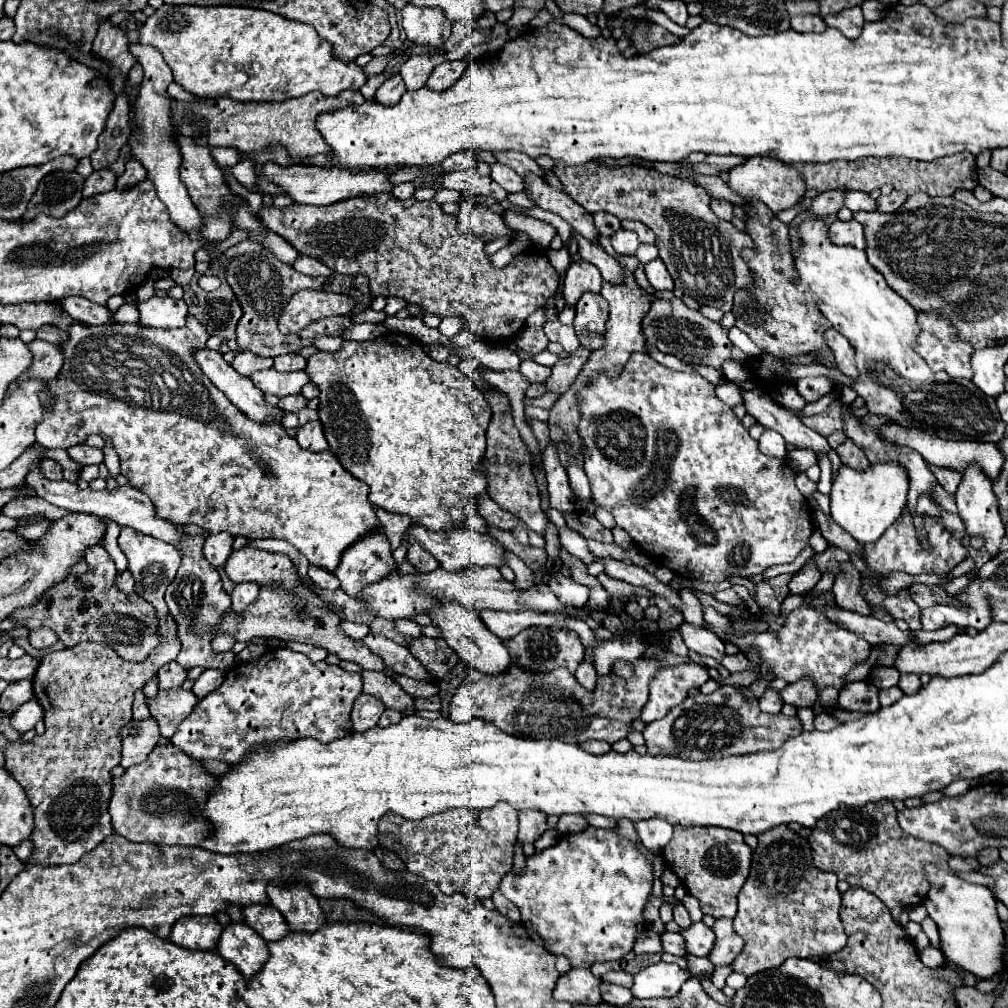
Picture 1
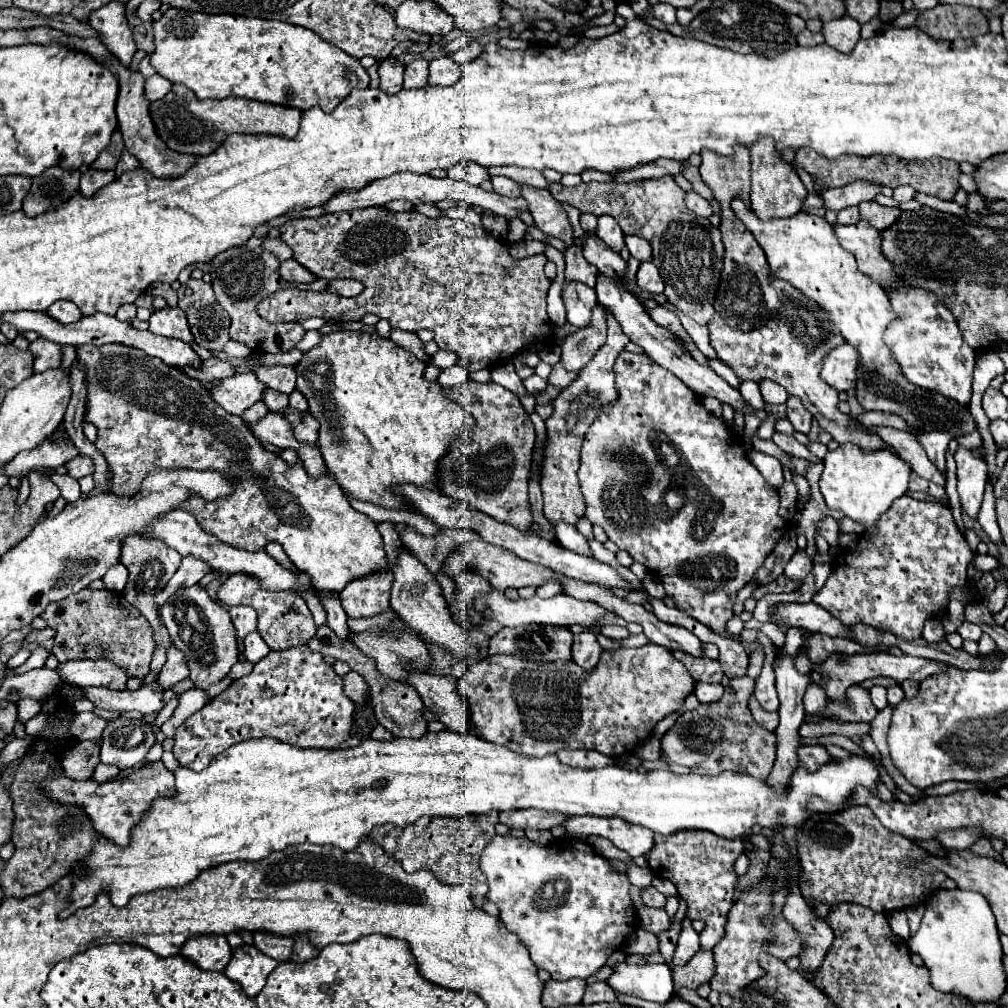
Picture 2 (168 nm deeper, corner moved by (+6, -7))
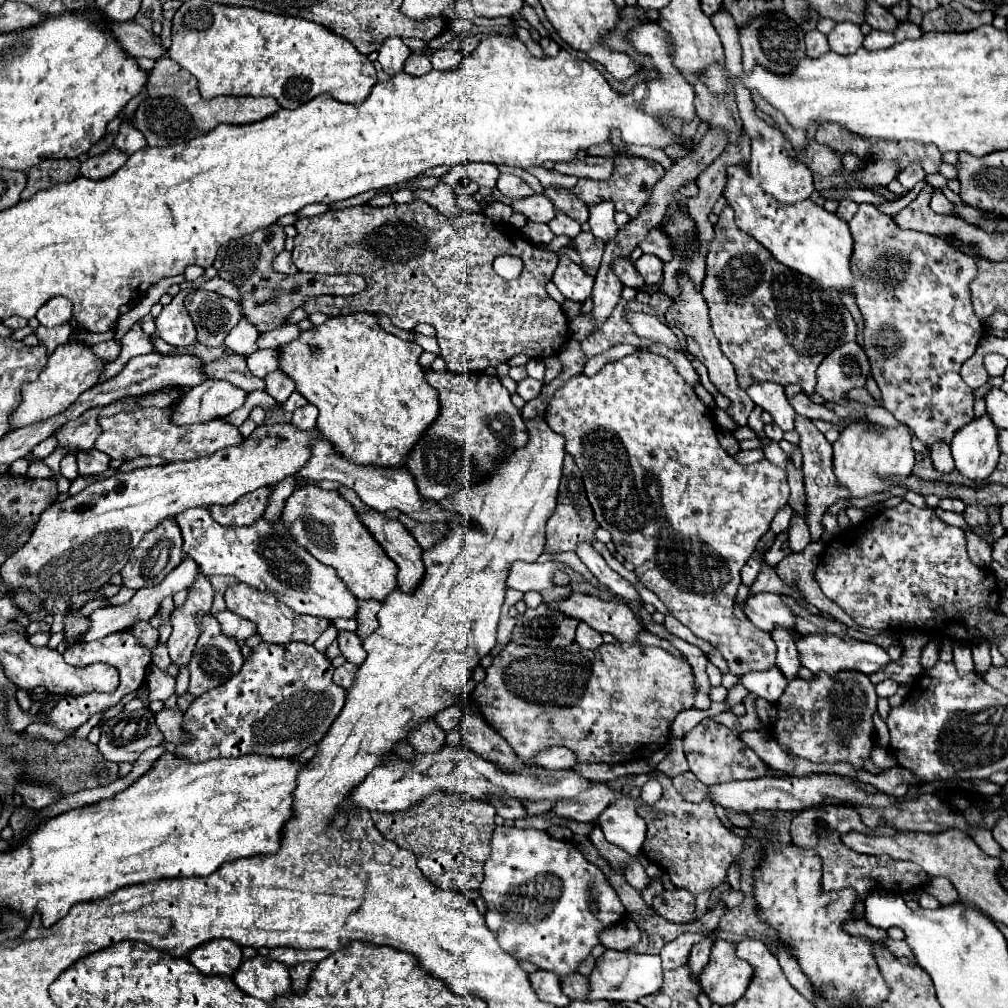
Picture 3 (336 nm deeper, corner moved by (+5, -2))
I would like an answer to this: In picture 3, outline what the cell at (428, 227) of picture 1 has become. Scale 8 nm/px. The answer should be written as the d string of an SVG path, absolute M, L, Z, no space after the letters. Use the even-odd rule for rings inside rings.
M416 199L408 205L398 205L398 203L392 203L390 207L370 207L370 205L362 205L362 207L348 207L348 209L342 209L342 211L326 211L318 217L308 217L308 219L300 219L296 225L296 237L294 237L294 251L292 251L292 261L294 265L300 269L300 271L306 271L306 273L326 273L326 275L334 275L334 273L358 273L366 279L366 289L355 297L334 297L334 295L320 295L320 297L312 297L308 301L302 303L302 309L306 309L306 313L321 312L328 316L334 317L339 314L346 314L349 311L344 309L338 309L338 307L354 307L350 309L350 313L354 311L368 311L368 313L386 313L392 321L392 325L396 325L398 329L406 329L406 331L414 331L414 327L418 323L430 323L436 333L438 333L438 345L440 345L440 357L446 361L446 367L450 371L456 371L456 373L472 373L472 371L484 371L488 367L496 367L500 363L506 363L510 357L518 355L518 353L524 353L528 355L530 359L546 359L544 355L552 357L552 355L558 355L562 345L566 343L568 339L568 321L566 321L566 315L560 307L560 303L556 303L544 289L546 281L552 277L556 265L558 265L558 255L556 253L548 253L548 251L542 251L538 249L536 245L532 245L530 241L526 241L524 237L520 237L518 229L514 229L512 225L506 223L506 231L504 231L504 225L498 223L498 221L492 221L488 219L484 213L464 213L460 219L448 219L444 215L440 215L434 207L430 207L428 203ZM498 255L518 255L522 257L524 261L524 269L522 269L522 275L514 281L504 281L500 279L494 271L492 271L492 261L498 257Z

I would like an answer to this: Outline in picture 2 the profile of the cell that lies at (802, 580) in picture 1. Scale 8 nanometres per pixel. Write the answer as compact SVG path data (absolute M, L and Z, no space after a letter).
M799 548L799 550L791 556L789 564L785 566L785 574L787 574L787 578L791 578L791 580L805 580L805 576L811 572L811 568L813 568L811 558L807 556L805 550Z

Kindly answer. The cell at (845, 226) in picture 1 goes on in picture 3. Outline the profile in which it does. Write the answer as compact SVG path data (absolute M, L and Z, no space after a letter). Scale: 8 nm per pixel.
M862 203L848 225L854 237L852 271L856 277L856 305L866 321L864 351L882 391L882 405L900 423L906 423L926 447L932 447L940 439L950 443L954 433L974 419L974 395L962 381L960 367L974 355L982 337L982 323L972 313L968 289L968 283L976 277L976 263L972 257L946 245L940 237L900 229L892 217L880 213L870 203Z

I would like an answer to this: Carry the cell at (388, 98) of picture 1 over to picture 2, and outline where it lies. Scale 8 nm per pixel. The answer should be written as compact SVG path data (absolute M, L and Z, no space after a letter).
M395 56L385 58L379 64L379 76L381 76L381 90L387 94L397 94L403 88L403 70L405 64L399 62Z

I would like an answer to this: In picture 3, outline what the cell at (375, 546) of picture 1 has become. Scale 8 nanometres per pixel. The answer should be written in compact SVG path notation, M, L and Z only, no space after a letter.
M358 599L358 611L356 611L356 619L358 619L358 637L366 637L368 633L372 633L378 625L376 621L376 613L380 609L380 603L376 599L368 599L368 601L360 601Z

